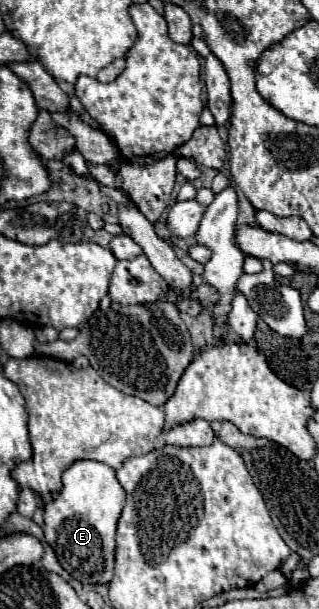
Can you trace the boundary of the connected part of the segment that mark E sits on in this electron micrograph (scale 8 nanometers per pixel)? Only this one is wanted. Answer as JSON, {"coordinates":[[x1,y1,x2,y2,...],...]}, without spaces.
{"coordinates":[[74,461,62,473,62,491,44,507,44,535,62,567,80,583,106,585,114,575,114,535,126,493,114,469,100,461]]}

